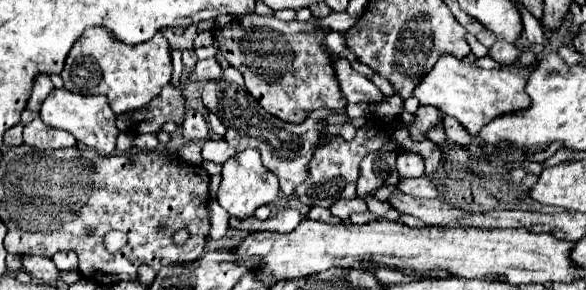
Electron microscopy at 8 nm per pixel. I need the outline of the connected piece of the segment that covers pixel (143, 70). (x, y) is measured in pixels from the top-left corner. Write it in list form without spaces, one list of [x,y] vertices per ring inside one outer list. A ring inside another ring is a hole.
[[[103,26],[87,28],[79,42],[71,48],[71,54],[67,56],[65,68],[61,70],[61,78],[65,82],[65,88],[83,96],[103,94],[109,98],[109,104],[115,114],[143,108],[147,102],[151,102],[163,86],[171,82],[171,46],[163,32],[155,34],[151,42],[143,42],[139,46],[127,46],[125,42],[115,42]]]

